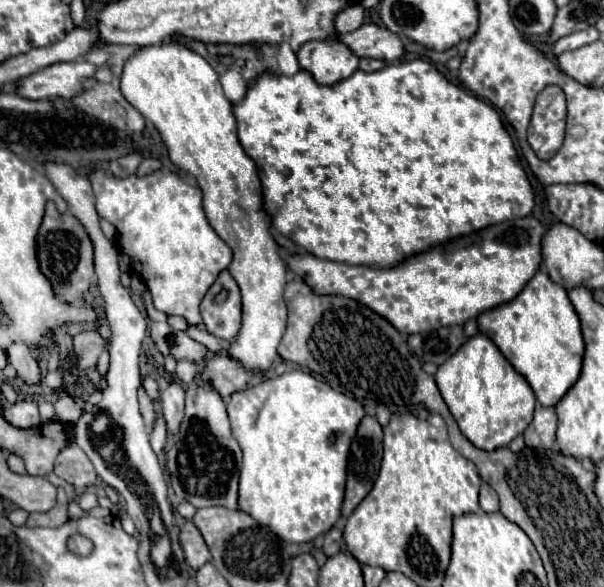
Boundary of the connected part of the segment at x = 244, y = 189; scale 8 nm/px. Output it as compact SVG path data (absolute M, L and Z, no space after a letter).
M165 42L157 46L147 46L133 54L121 76L121 92L123 96L159 130L171 162L197 176L197 184L203 190L203 208L213 230L231 246L233 262L229 266L231 276L241 288L243 294L243 326L237 338L229 346L231 358L239 358L243 366L251 366L251 370L267 370L277 358L277 346L285 332L287 324L287 306L283 300L287 264L279 256L279 246L271 236L271 216L261 210L263 208L263 188L257 172L257 164L245 154L237 138L237 124L233 116L233 104L225 98L221 90L221 82L217 72L193 50L177 42Z

